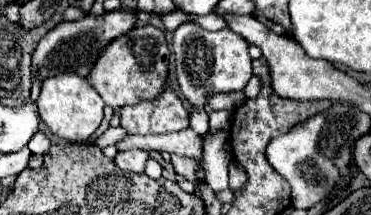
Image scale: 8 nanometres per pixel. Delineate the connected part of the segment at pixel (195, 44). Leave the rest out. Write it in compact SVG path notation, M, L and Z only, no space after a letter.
M182 24L174 32L176 74L180 92L194 108L202 108L206 98L216 92L240 92L252 78L252 58L248 54L248 42L236 36L230 28L208 32L196 24Z

